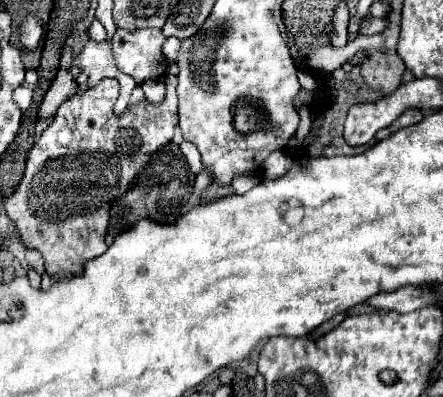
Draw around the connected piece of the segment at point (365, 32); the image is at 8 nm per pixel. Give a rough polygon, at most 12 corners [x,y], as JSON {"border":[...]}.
{"border":[[387,17],[364,19],[358,36],[381,33],[388,26]]}

